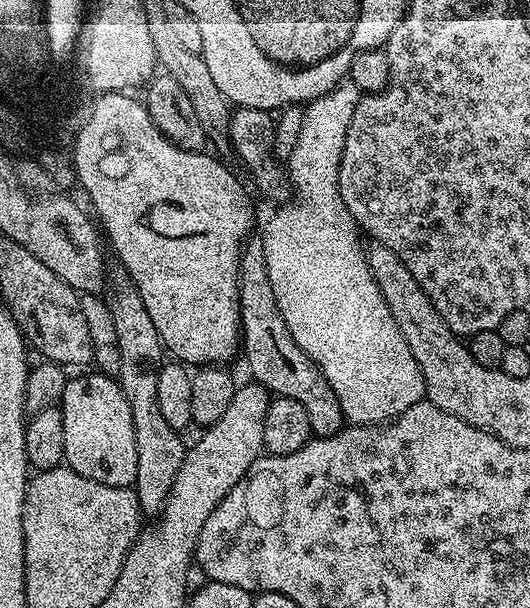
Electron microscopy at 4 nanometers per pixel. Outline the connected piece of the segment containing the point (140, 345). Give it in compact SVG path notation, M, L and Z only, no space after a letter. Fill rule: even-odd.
M117 267L111 273L111 289L113 294L108 294L109 310L115 319L115 335L119 335L119 355L121 356L121 366L116 373L116 380L121 383L123 395L127 395L127 407L131 407L131 423L135 423L135 451L139 451L139 467L137 468L137 480L135 482L135 492L137 502L141 505L142 514L160 514L165 507L165 502L169 499L169 492L175 483L175 475L179 475L179 467L183 467L185 458L186 442L181 442L182 434L163 419L163 414L159 411L159 371L163 364L163 346L161 336L151 323L151 315L147 315L147 307L143 307L143 299L139 291L133 286L133 281L124 268Z

